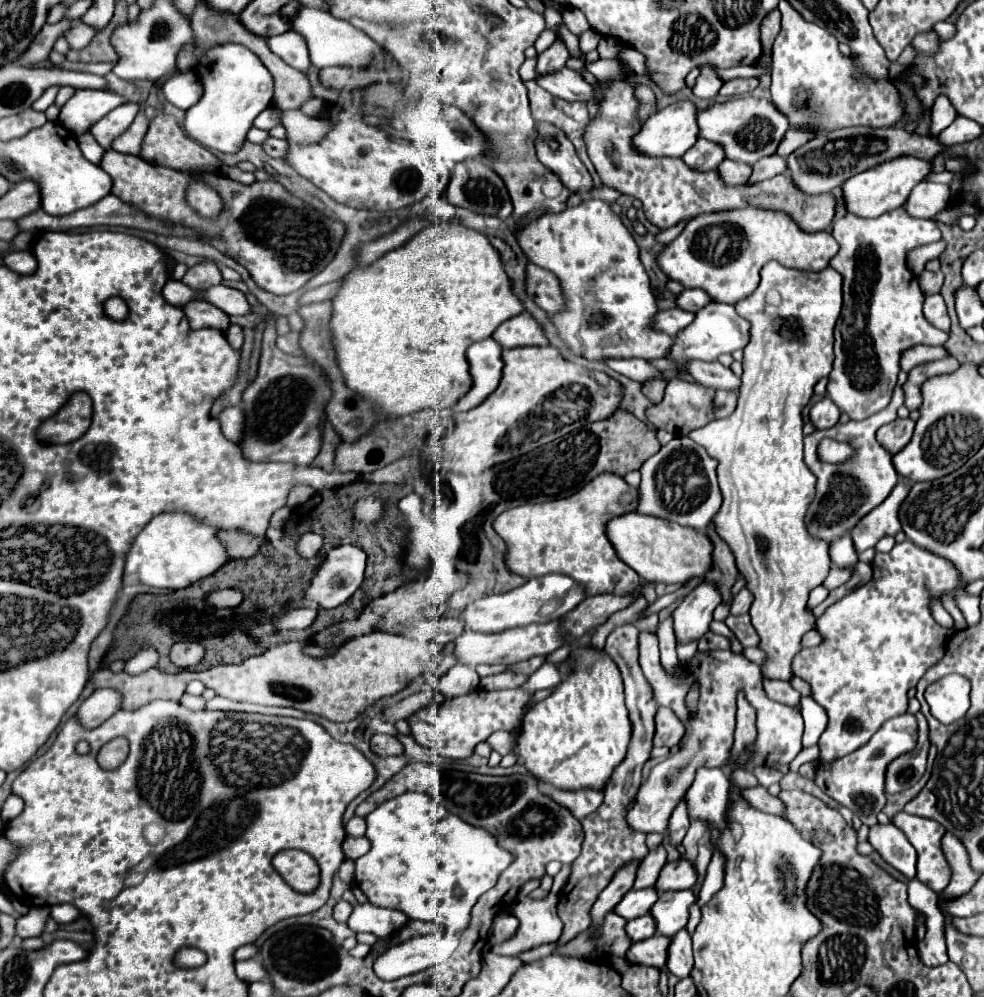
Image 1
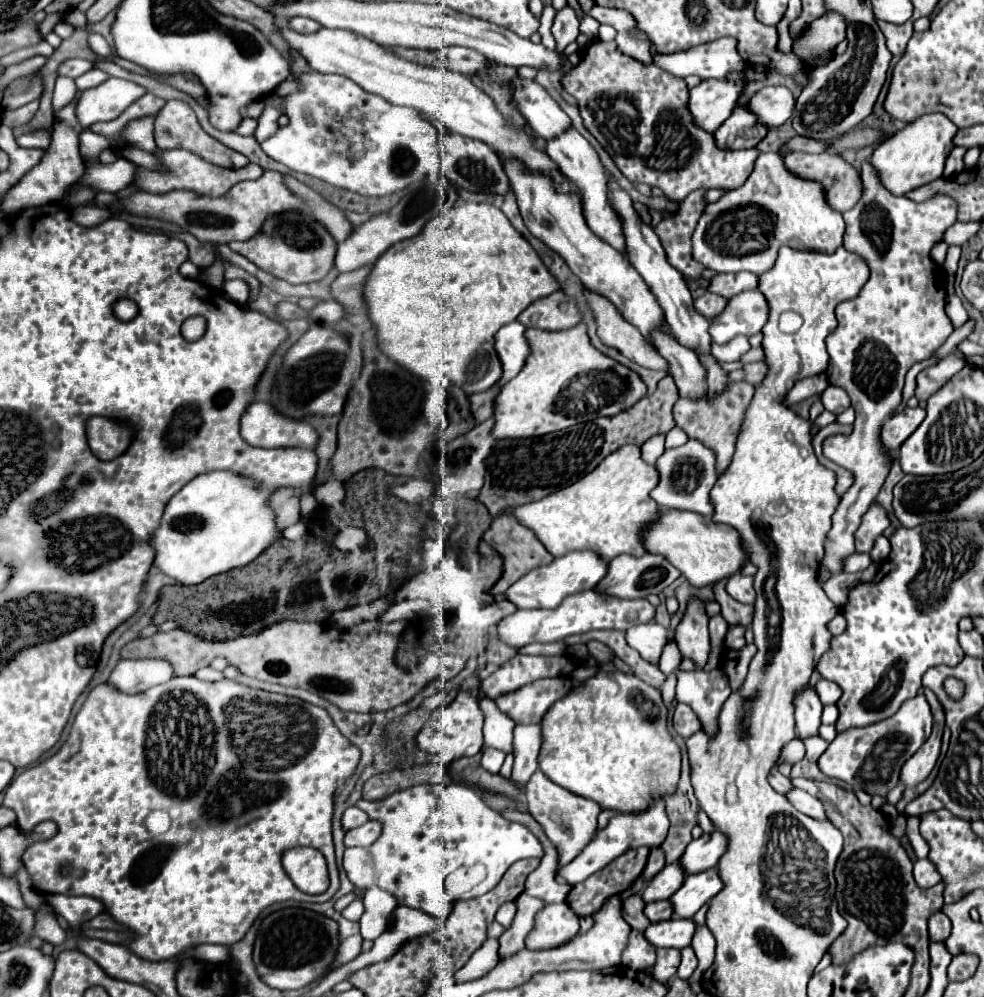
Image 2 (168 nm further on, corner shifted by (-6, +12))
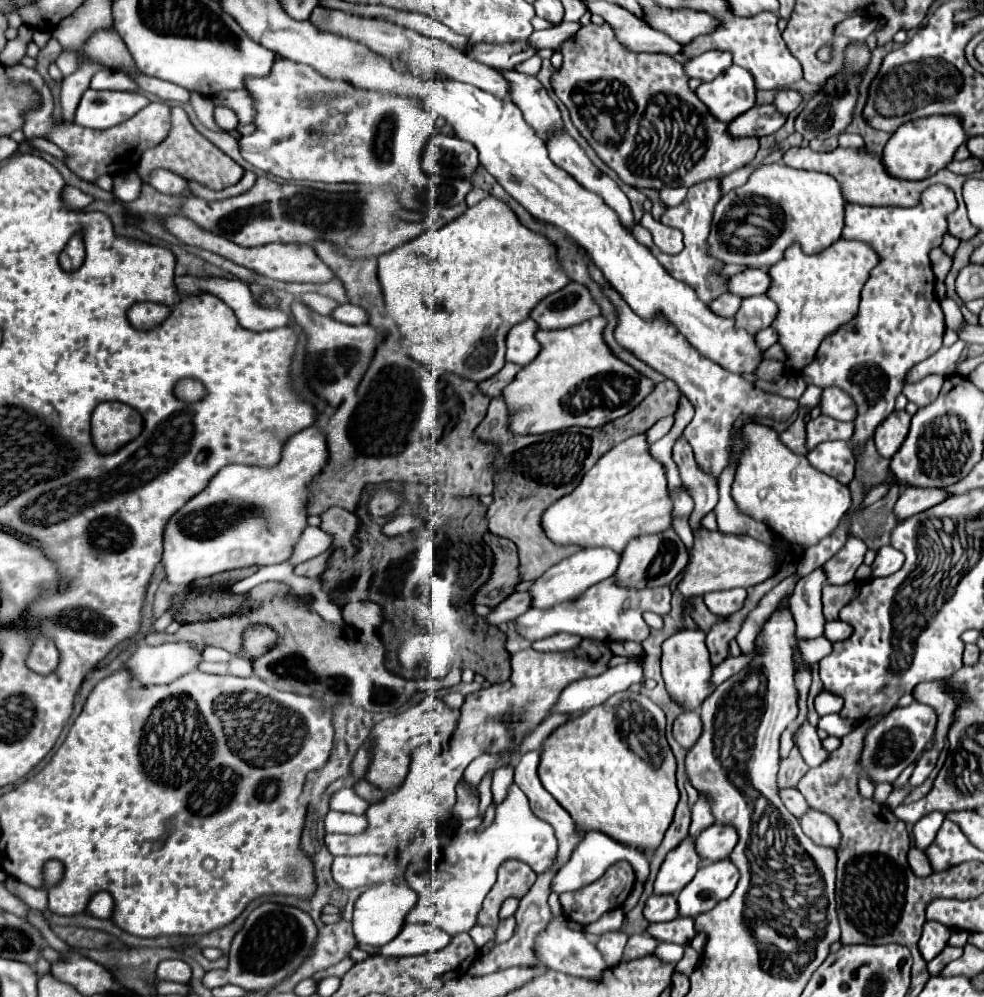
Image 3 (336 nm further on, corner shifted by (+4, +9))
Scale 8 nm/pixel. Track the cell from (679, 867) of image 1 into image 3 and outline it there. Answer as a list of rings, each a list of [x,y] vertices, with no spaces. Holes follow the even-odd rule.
[[[710,825],[696,839],[696,851],[706,861],[720,861],[730,855],[738,843],[738,833],[730,825]]]

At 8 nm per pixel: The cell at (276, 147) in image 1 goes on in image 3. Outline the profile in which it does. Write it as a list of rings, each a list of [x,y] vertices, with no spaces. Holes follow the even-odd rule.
[[[238,89],[238,91],[220,91],[218,95],[214,95],[212,101],[214,101],[214,105],[222,105],[222,107],[232,109],[240,123],[252,123],[254,101],[252,101],[252,97],[244,89]]]

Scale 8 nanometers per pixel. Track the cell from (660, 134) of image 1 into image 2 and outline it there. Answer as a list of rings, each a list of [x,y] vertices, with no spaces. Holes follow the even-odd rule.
[[[736,72],[726,80],[704,80],[690,88],[688,112],[696,126],[714,132],[732,114],[744,82],[744,72]]]

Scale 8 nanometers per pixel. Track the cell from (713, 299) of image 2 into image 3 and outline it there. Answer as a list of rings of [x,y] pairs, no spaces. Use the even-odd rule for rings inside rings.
[[[720,295],[718,299],[714,299],[710,303],[710,309],[716,313],[716,315],[722,315],[722,317],[734,317],[738,313],[738,307],[742,305],[742,297],[738,295]]]

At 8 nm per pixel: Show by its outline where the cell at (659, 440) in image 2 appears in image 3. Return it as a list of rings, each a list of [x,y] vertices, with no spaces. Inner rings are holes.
[[[662,417],[662,419],[660,419],[658,423],[654,423],[654,425],[652,425],[652,429],[646,433],[648,441],[650,441],[650,443],[654,443],[654,441],[662,439],[662,437],[672,429],[672,425],[674,425],[674,417]]]

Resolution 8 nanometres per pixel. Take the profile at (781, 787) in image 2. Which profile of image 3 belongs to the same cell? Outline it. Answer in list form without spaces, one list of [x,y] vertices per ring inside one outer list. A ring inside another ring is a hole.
[[[780,789],[780,797],[782,797],[786,809],[788,809],[796,819],[800,819],[800,817],[810,809],[810,805],[806,803],[804,795],[802,795],[798,789]]]

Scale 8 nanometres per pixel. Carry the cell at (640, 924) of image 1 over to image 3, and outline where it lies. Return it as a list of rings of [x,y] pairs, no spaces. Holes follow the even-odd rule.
[[[652,895],[646,901],[644,917],[650,923],[662,923],[662,921],[676,919],[678,917],[678,903],[676,903],[674,895]]]

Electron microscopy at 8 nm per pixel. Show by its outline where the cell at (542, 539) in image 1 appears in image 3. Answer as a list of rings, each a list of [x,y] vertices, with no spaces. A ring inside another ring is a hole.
[[[644,433],[634,435],[600,457],[600,461],[584,475],[582,483],[574,491],[562,497],[558,503],[554,503],[542,515],[542,527],[546,535],[558,545],[574,543],[582,547],[610,547],[622,553],[630,539],[638,535],[662,533],[672,525],[672,499],[668,495],[666,485],[668,485],[666,469],[650,455],[650,445],[646,441],[646,435]]]

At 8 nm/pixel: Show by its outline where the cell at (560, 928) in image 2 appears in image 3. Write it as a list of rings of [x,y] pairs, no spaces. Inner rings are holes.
[[[554,917],[552,923],[538,935],[536,951],[538,951],[540,961],[548,969],[562,971],[566,975],[574,975],[574,977],[590,979],[590,981],[600,981],[602,979],[602,973],[606,969],[606,963],[602,959],[602,953],[596,949],[596,945],[592,941],[588,941],[582,933],[576,933],[576,931],[568,929],[564,917]]]

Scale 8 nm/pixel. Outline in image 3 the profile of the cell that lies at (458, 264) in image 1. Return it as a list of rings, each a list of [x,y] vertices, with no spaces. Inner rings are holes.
[[[486,197],[486,199],[482,199],[478,205],[470,207],[466,213],[462,213],[458,219],[454,219],[452,223],[444,225],[444,227],[438,229],[438,231],[420,233],[416,239],[404,243],[402,247],[396,247],[394,251],[380,255],[380,257],[378,257],[378,279],[380,279],[380,285],[382,285],[382,289],[384,289],[386,313],[394,319],[396,327],[400,327],[400,331],[402,331],[402,349],[404,349],[404,353],[408,353],[412,359],[424,363],[424,365],[430,367],[430,369],[450,371],[450,373],[456,373],[456,375],[460,375],[460,377],[464,377],[464,379],[470,379],[470,381],[476,381],[476,383],[480,383],[480,381],[484,381],[484,379],[496,375],[496,373],[504,367],[504,363],[506,363],[506,359],[504,359],[504,355],[506,355],[506,335],[508,335],[508,331],[510,331],[516,323],[524,321],[524,319],[530,315],[530,311],[532,311],[546,295],[552,295],[552,293],[556,293],[558,289],[562,289],[562,287],[566,287],[566,285],[570,283],[570,277],[566,275],[566,271],[562,269],[562,265],[560,265],[560,261],[558,261],[554,243],[552,243],[548,237],[526,229],[526,227],[518,221],[516,213],[514,213],[504,201],[500,201],[500,199],[496,199],[496,197]]]

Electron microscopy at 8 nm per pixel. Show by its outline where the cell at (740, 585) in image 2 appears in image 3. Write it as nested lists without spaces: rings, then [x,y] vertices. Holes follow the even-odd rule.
[[[744,589],[716,591],[716,593],[706,593],[706,595],[704,595],[706,607],[708,607],[714,615],[718,615],[718,617],[722,617],[722,619],[726,619],[726,617],[730,617],[732,613],[740,611],[742,605],[744,605],[744,599],[746,599],[746,591],[744,591]]]

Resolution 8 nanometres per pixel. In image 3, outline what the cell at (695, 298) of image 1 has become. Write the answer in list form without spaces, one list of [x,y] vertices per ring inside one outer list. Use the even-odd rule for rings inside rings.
[[[746,269],[744,273],[738,273],[730,279],[730,293],[740,295],[740,297],[750,297],[750,295],[764,295],[772,285],[772,279],[766,271],[762,269]]]

